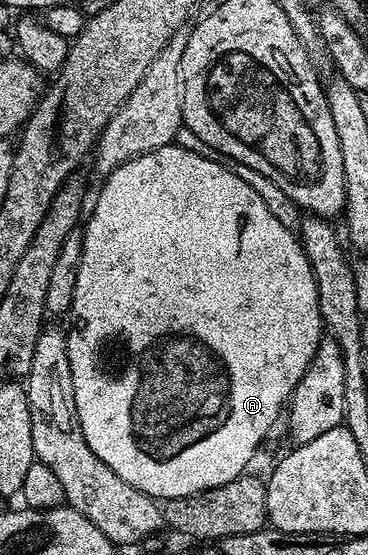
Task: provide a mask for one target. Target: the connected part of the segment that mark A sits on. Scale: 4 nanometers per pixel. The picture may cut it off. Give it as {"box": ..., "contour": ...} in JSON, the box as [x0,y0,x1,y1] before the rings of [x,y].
{"box":[65,143,323,501],"contour":[[[176,143],[136,156],[104,177],[102,184],[105,185],[93,204],[89,225],[83,228],[85,241],[71,309],[73,329],[68,329],[65,338],[83,438],[94,454],[103,458],[103,462],[123,478],[123,482],[131,482],[135,490],[158,501],[174,500],[223,486],[223,482],[231,482],[248,469],[245,467],[252,462],[261,439],[268,434],[277,415],[280,412],[282,415],[283,405],[292,397],[315,350],[321,345],[323,325],[317,283],[307,254],[294,229],[283,226],[283,222],[267,210],[267,202],[263,202],[243,178],[220,162],[192,153]]]}

